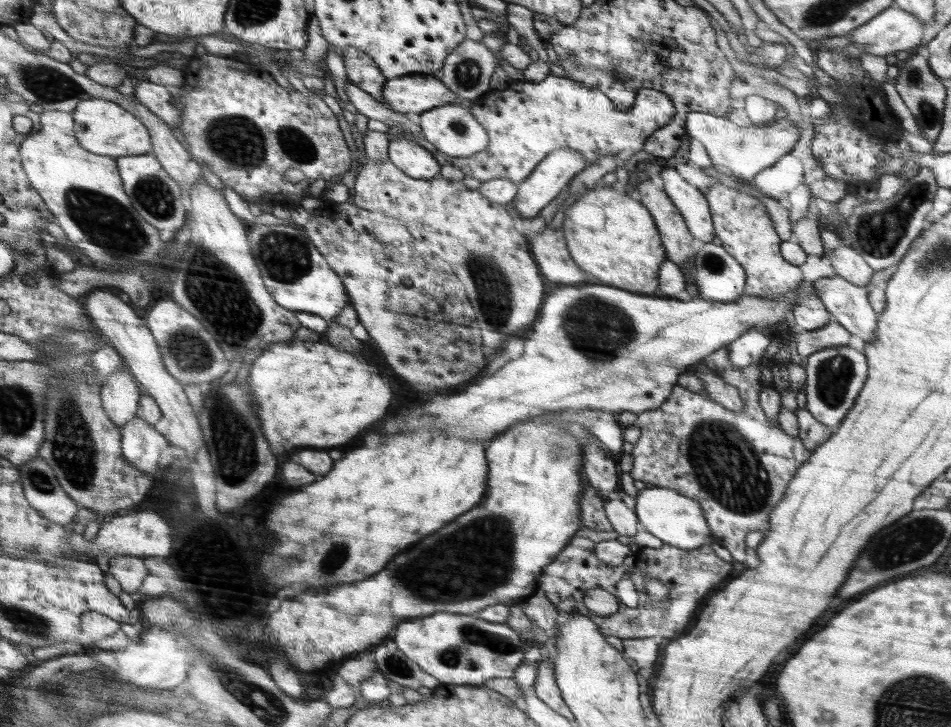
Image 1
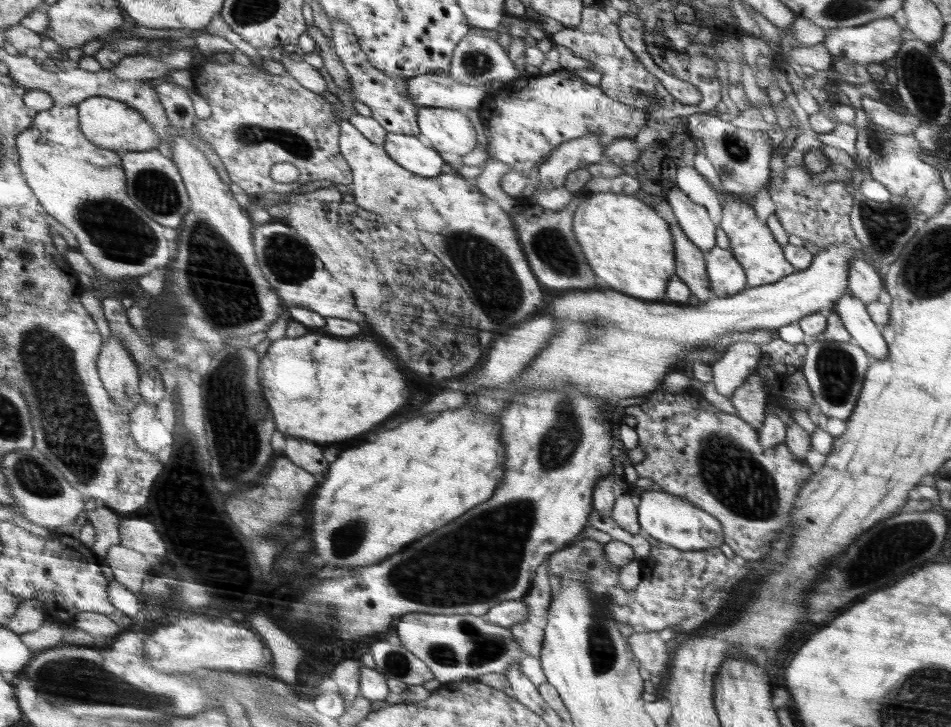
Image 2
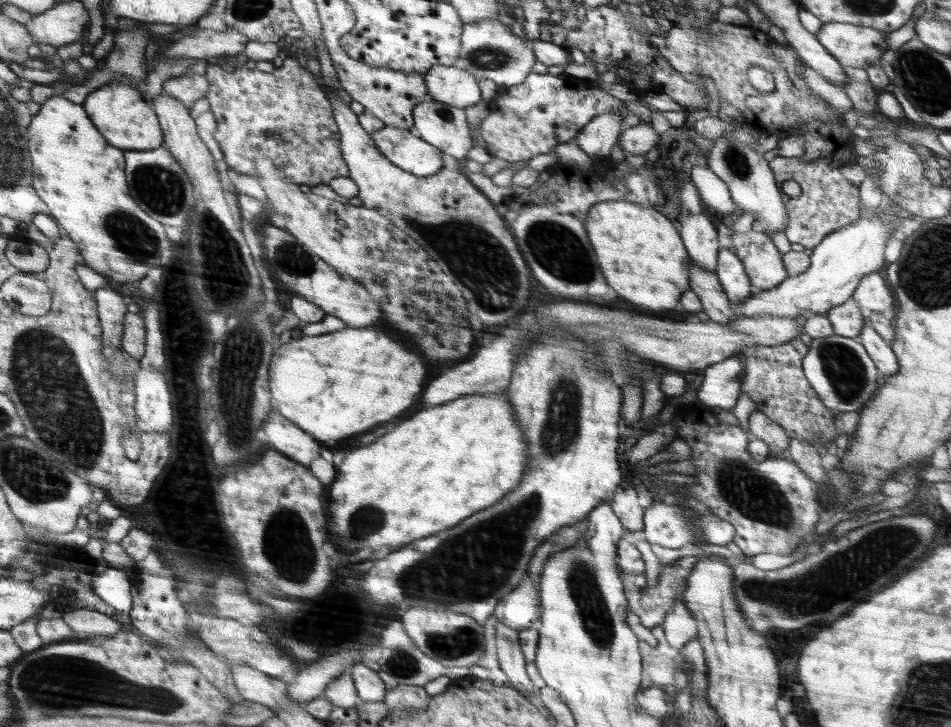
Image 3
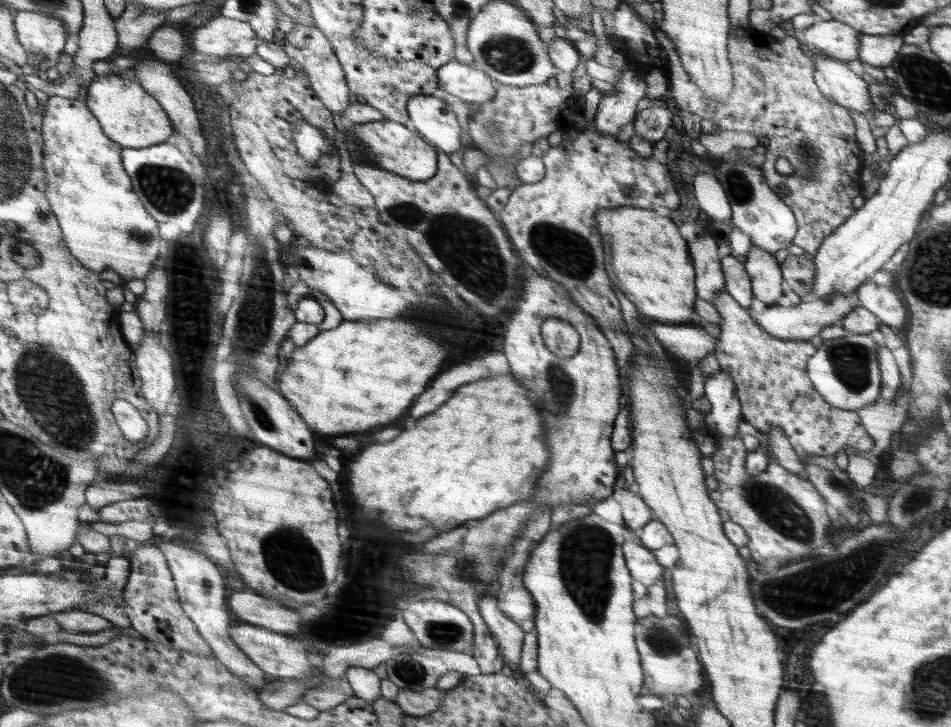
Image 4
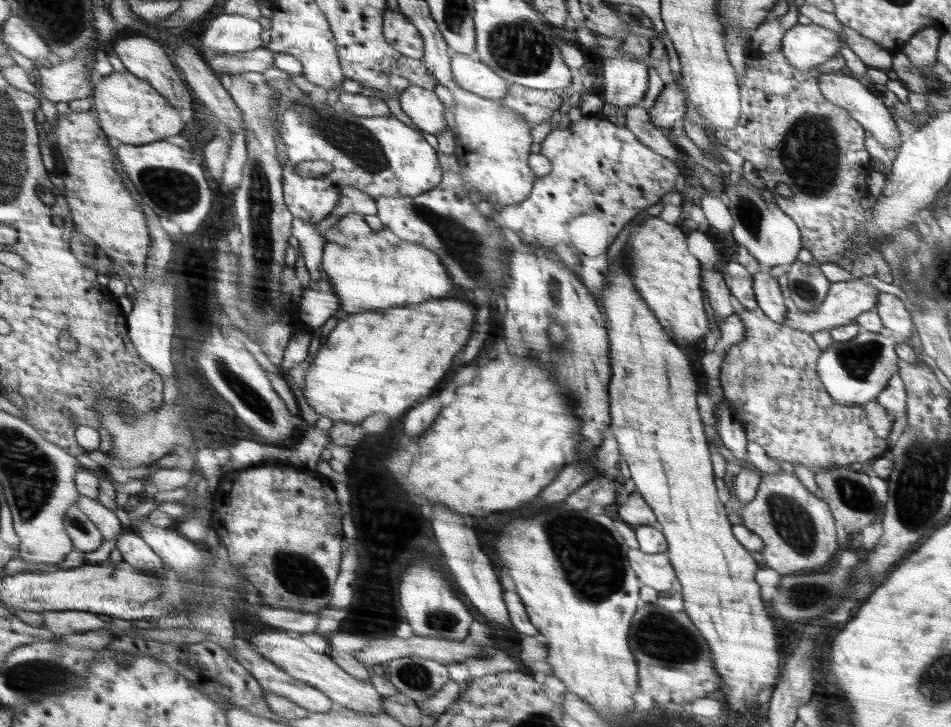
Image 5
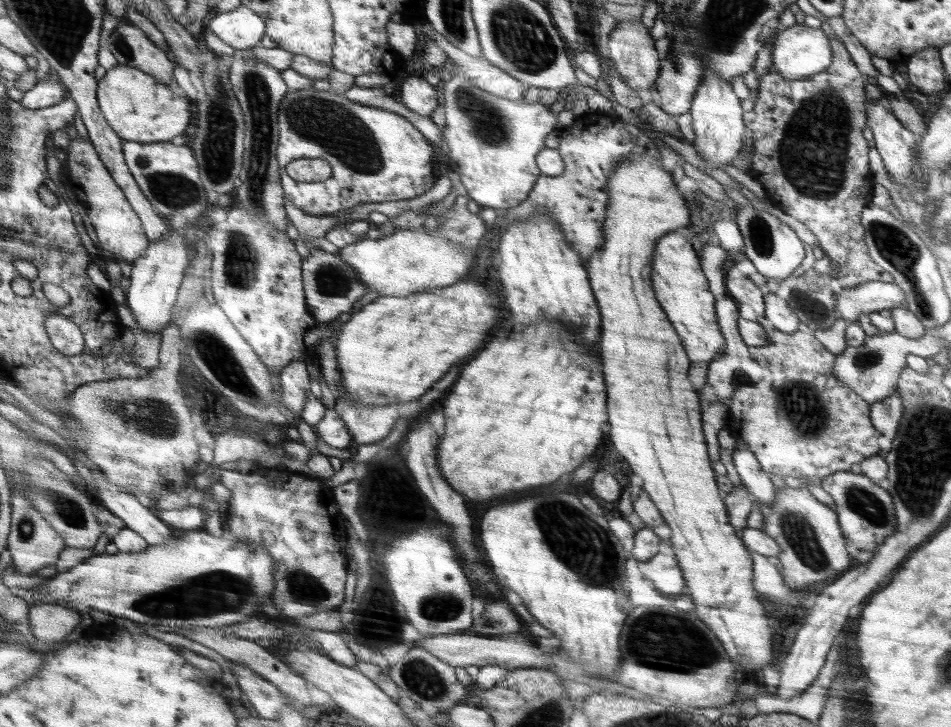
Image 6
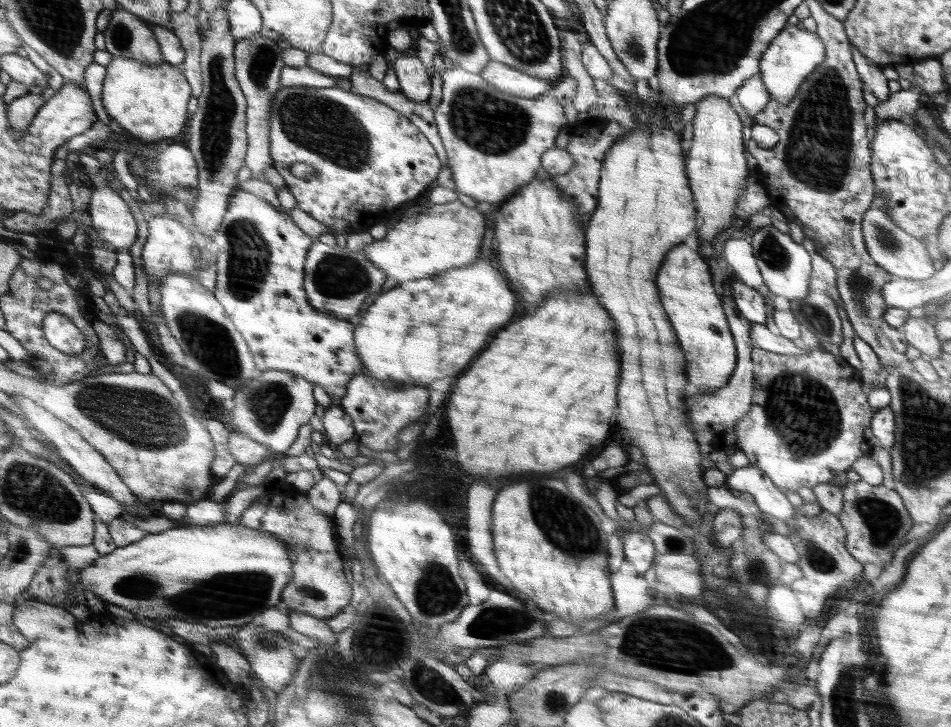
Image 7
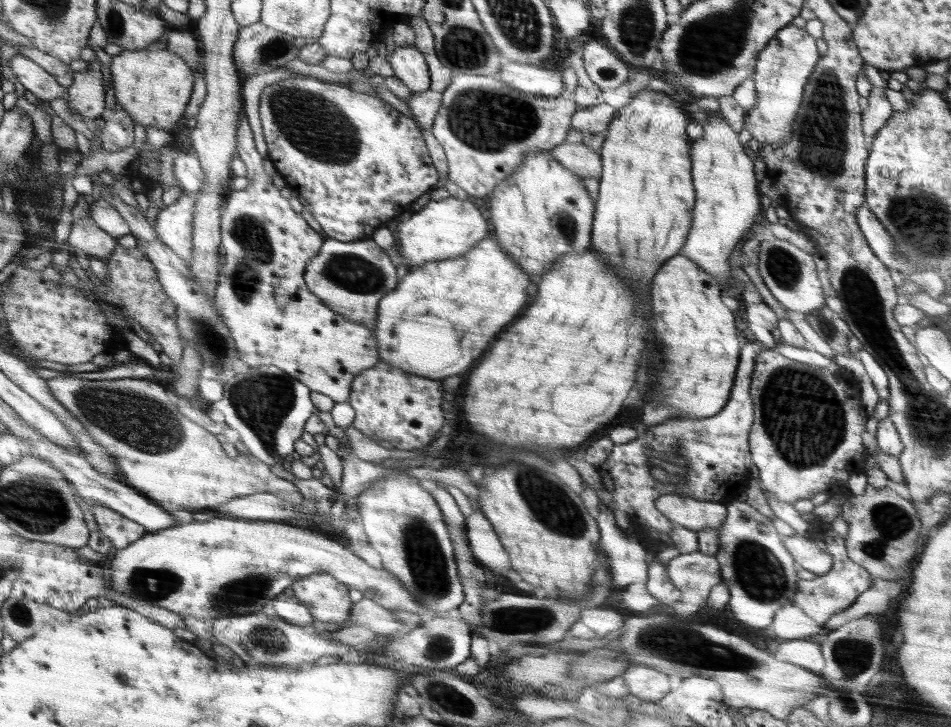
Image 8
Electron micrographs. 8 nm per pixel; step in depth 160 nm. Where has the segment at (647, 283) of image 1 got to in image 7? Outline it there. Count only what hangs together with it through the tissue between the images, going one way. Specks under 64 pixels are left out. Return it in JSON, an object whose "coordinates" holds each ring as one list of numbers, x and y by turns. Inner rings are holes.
{"coordinates":[[684,243,672,247,665,256,656,277,656,286,660,294,660,302,666,308,670,324,680,340,681,349,686,352,686,374,688,382,696,384,700,392,711,393,728,384,737,361,734,337,729,329,722,298,716,294,707,260,699,251,690,249]]}

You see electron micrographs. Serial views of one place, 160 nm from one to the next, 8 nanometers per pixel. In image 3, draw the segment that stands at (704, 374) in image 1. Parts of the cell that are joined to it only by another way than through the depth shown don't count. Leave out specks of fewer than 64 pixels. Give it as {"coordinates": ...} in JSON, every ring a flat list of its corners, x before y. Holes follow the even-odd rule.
{"coordinates":[[752,411,749,416,748,428,753,440,760,439,768,443,770,456,787,457,791,439,786,434,786,430,769,416,762,411]]}

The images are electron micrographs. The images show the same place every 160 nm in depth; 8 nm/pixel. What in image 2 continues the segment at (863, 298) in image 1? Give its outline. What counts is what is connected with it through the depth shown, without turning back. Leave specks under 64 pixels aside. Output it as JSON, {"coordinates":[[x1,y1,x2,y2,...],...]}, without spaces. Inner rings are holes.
{"coordinates":[[850,292,844,293,832,309,841,318,853,342,863,348,873,359,886,358,888,343,868,314,865,304,857,296]]}

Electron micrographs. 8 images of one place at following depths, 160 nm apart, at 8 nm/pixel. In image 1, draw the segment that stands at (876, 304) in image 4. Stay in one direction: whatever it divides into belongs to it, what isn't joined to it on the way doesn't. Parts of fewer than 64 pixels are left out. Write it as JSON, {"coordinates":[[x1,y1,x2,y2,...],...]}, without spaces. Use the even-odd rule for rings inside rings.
{"coordinates":[[848,245,840,246,828,254,830,264,839,277,858,286,866,286,873,275,873,268]]}

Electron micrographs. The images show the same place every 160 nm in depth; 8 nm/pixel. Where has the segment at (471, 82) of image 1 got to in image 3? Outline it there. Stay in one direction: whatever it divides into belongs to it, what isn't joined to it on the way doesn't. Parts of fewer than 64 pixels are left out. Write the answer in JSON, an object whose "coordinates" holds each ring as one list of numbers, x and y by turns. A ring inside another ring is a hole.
{"coordinates":[[498,17,463,24,459,64,474,74,476,79,486,78,493,80,498,86,515,87,525,82,536,61,535,51,528,46,528,41,520,40,517,35,514,36,508,26,498,22]]}

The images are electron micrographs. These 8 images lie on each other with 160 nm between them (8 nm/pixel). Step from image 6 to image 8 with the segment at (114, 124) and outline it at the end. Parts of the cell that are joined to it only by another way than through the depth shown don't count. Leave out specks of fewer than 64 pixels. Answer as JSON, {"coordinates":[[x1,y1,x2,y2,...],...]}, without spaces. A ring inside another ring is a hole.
{"coordinates":[[165,46,157,48,145,48,144,50,135,50,134,52,122,51,119,55,111,57,111,78,114,86,114,96,116,103,126,109,134,123,141,123,146,129,156,127,156,129,174,131,174,126,178,120,182,120,182,114,187,111,188,100,194,94,194,84,196,80,195,72,186,63,179,53,172,52]]}

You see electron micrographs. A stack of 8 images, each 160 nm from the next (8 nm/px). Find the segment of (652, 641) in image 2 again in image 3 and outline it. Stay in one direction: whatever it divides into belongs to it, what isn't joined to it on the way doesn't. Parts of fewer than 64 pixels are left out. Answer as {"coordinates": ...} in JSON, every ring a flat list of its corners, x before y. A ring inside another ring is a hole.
{"coordinates":[[661,625,651,628,651,633,656,639,655,643,639,643,640,651,643,653,644,674,659,687,674,685,674,674,681,662,679,650,669,645]]}

